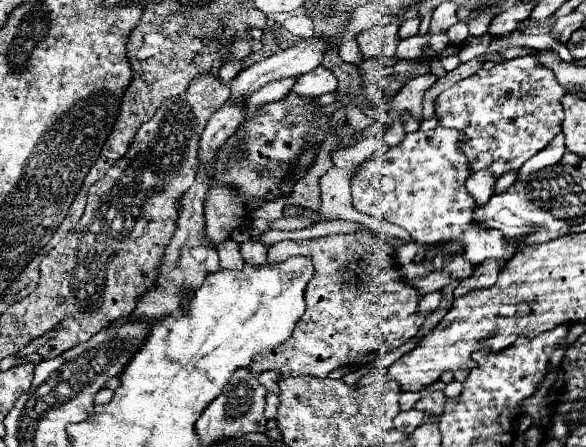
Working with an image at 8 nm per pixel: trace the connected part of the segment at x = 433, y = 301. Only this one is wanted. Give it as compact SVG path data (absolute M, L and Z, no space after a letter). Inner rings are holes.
M440 290L430 292L428 296L424 296L424 298L420 300L420 312L436 310L436 308L438 308L438 304L440 304L440 300L442 300L442 292L440 292Z

